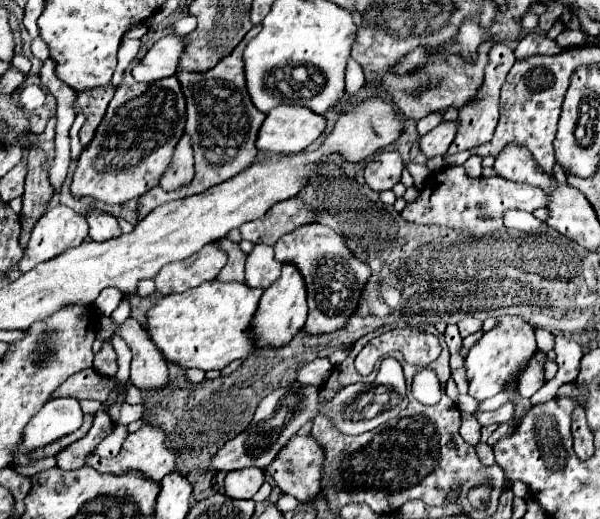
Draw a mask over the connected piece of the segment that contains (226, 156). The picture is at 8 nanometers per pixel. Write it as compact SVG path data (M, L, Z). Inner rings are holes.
M261 26L251 28L245 34L245 38L239 42L239 46L229 56L225 56L215 68L211 68L207 72L191 74L191 72L177 68L175 76L183 88L185 102L187 102L187 128L185 128L185 132L191 136L191 144L193 144L193 152L195 152L195 178L187 186L173 190L173 192L165 192L163 188L147 190L137 202L139 220L143 220L153 208L157 208L165 202L193 196L193 194L201 194L207 188L233 178L235 174L239 174L241 170L251 166L251 162L255 160L255 156L257 156L255 140L257 140L257 132L265 120L265 114L261 114L253 106L253 102L249 102L249 94L245 90L245 74L243 74L241 54L243 54L247 42L259 30L261 30Z

